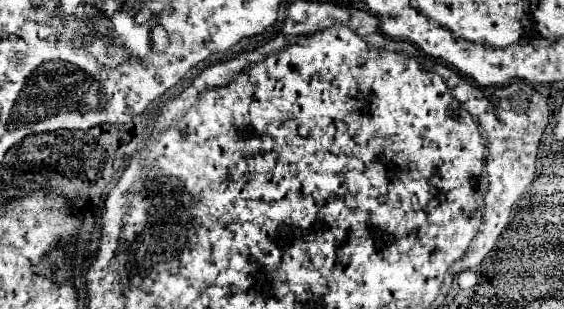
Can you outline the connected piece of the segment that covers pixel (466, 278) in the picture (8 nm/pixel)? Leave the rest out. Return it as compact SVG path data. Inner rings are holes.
M470 270L462 271L458 274L457 281L461 289L470 289L477 284L477 275Z

